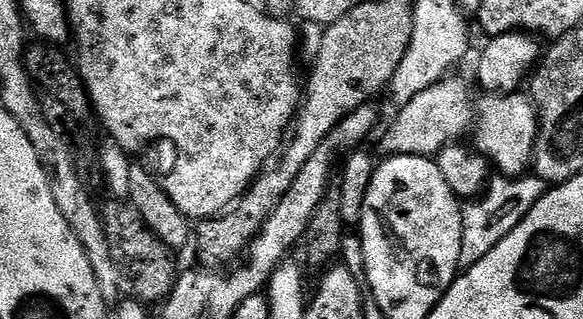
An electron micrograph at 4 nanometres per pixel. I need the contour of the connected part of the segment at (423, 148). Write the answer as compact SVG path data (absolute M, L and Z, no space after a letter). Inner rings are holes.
M446 77L440 79L431 89L419 93L410 103L404 104L397 115L397 120L389 127L389 132L381 139L381 147L386 156L424 155L436 156L438 151L460 140L461 135L469 131L469 106L473 99L469 96L469 87L461 79Z

